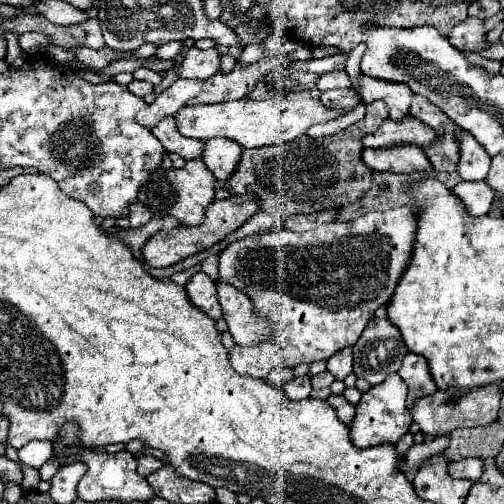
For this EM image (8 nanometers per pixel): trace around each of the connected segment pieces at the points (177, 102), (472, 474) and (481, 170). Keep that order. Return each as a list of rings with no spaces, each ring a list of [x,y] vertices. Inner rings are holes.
[[[177,80],[167,90],[163,90],[151,106],[143,108],[135,116],[135,120],[141,126],[151,130],[159,120],[163,120],[167,116],[173,116],[181,106],[185,106],[189,100],[193,100],[199,92],[201,92],[199,80]]]
[[[463,458],[457,462],[449,462],[449,476],[453,478],[467,478],[477,482],[483,474],[483,460],[477,458]]]
[[[461,128],[455,130],[457,142],[459,142],[459,168],[457,174],[461,176],[461,180],[483,180],[489,172],[489,164],[491,158],[487,156],[487,152],[483,152],[483,146],[471,136],[471,132],[463,132]]]

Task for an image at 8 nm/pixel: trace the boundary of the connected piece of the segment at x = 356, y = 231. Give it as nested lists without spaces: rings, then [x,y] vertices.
[[[399,206],[399,208],[393,208],[393,210],[385,210],[385,212],[369,212],[369,214],[357,218],[353,222],[329,222],[329,224],[317,226],[315,230],[309,230],[309,232],[289,232],[289,230],[263,232],[263,234],[255,234],[251,238],[243,238],[239,242],[229,244],[219,256],[217,280],[225,282],[225,284],[233,284],[241,292],[245,292],[251,298],[251,302],[255,306],[255,312],[261,314],[261,316],[267,316],[277,326],[277,336],[271,342],[265,342],[265,344],[259,344],[259,346],[235,346],[229,352],[229,360],[231,360],[233,368],[243,376],[267,378],[277,368],[283,368],[283,366],[295,368],[301,362],[313,364],[313,362],[319,362],[319,360],[329,360],[341,348],[353,346],[359,340],[359,336],[361,336],[363,328],[367,326],[367,322],[373,318],[375,310],[379,306],[385,306],[387,300],[391,300],[391,292],[395,292],[395,284],[399,284],[399,276],[403,276],[403,268],[407,266],[407,260],[411,258],[411,244],[415,244],[415,208],[411,208],[411,206]]]

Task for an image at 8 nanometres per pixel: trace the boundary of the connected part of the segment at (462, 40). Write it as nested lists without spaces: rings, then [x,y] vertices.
[[[467,18],[465,22],[457,24],[451,34],[449,42],[461,52],[481,52],[487,48],[487,30],[483,20]]]

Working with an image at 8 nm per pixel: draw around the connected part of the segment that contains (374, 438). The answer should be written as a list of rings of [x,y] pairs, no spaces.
[[[399,374],[387,376],[383,384],[371,386],[369,392],[365,392],[355,406],[355,418],[349,426],[349,438],[357,448],[369,448],[379,444],[395,444],[403,434],[409,432],[409,426],[413,418],[409,416],[409,410],[405,406],[407,398],[407,384],[403,384]]]

